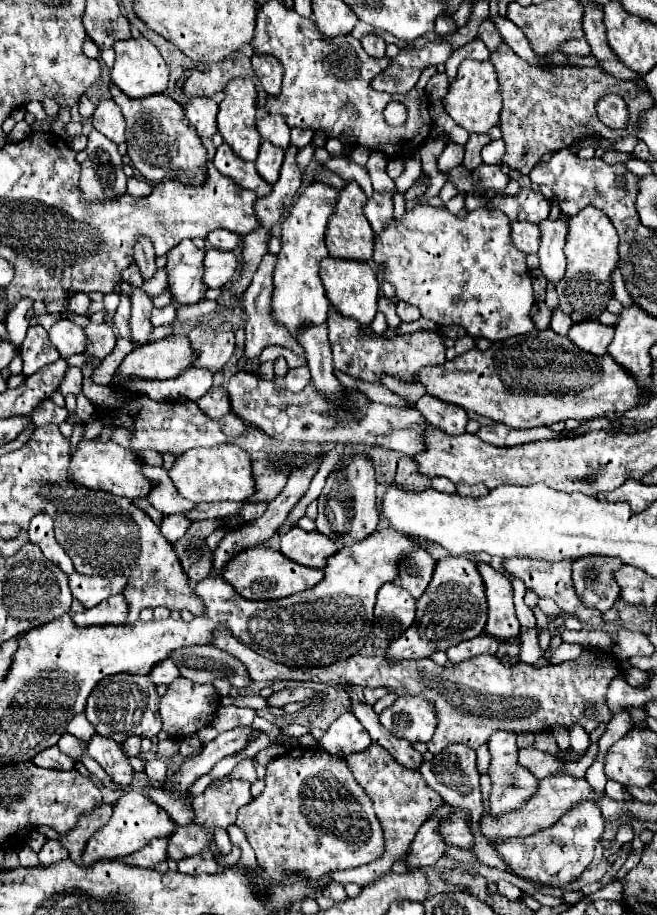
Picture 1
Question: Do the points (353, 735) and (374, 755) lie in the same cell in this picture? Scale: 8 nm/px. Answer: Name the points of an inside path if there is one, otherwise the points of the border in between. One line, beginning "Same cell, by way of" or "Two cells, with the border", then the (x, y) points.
Two cells, with the border (345, 758), (345, 756), (354, 754), (355, 752), (365, 751), (373, 742)

